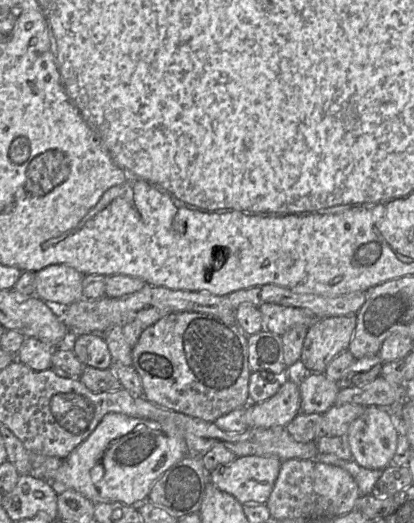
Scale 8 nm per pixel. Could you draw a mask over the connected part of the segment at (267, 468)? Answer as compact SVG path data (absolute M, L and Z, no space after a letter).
M276 456L236 457L230 464L219 465L211 471L209 481L242 505L265 504L282 462Z

